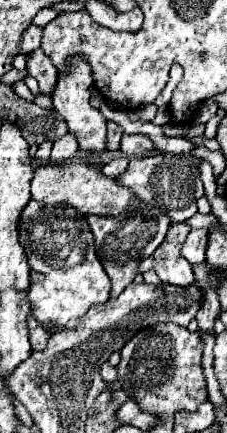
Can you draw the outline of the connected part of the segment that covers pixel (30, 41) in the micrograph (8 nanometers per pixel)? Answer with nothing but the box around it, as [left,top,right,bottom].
[19,25,43,53]

